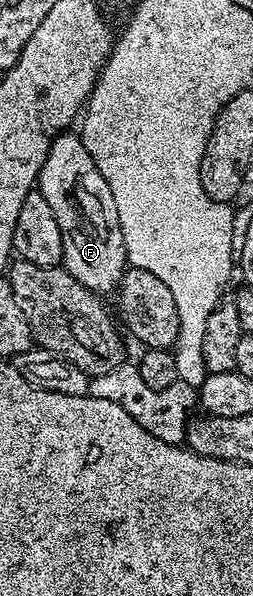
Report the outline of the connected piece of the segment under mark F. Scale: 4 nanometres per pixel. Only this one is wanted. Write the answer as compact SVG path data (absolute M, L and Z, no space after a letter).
M64 132L55 135L51 143L51 151L47 154L45 164L39 173L37 189L41 196L45 196L49 208L53 208L53 216L57 216L57 224L62 228L61 240L63 241L64 270L68 270L75 279L85 288L100 296L107 296L107 293L118 287L119 281L123 278L124 270L128 269L129 263L125 252L125 240L121 232L121 220L117 212L117 204L113 204L113 192L109 192L109 184L105 176L93 164L93 156L89 156L89 148L85 148L82 137L78 133Z

